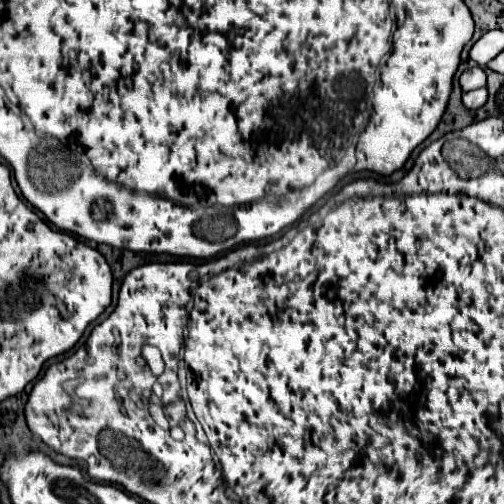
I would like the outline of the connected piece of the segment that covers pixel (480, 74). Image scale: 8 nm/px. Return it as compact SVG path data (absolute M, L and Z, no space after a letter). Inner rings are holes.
M473 66L473 68L469 68L467 72L461 74L461 88L463 88L463 92L475 90L475 88L483 88L485 84L487 84L487 74L479 66Z

